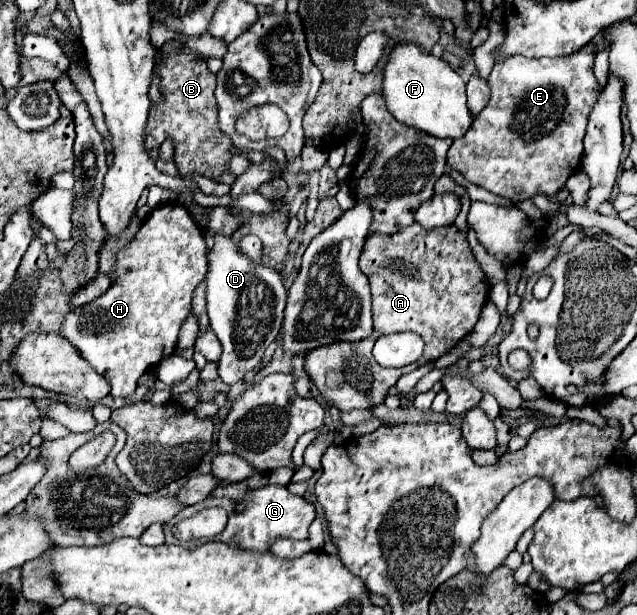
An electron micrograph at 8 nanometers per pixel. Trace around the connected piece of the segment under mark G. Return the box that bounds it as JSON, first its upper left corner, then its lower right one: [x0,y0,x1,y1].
[177,484,315,552]

